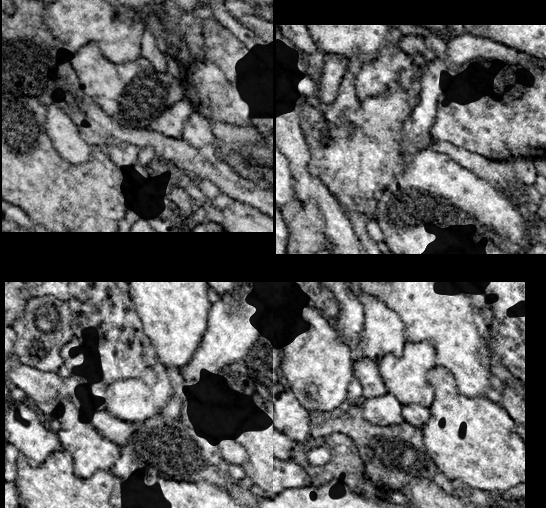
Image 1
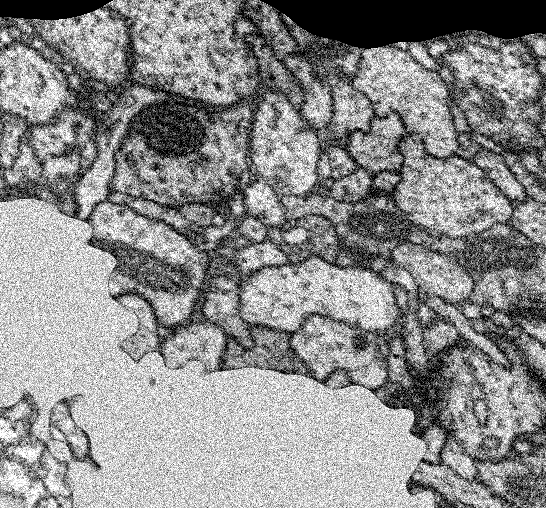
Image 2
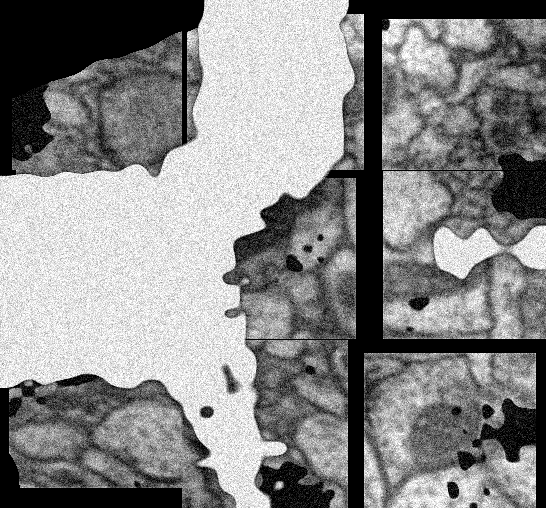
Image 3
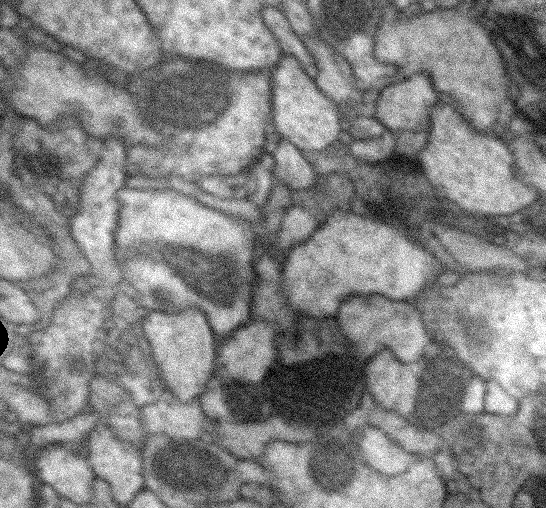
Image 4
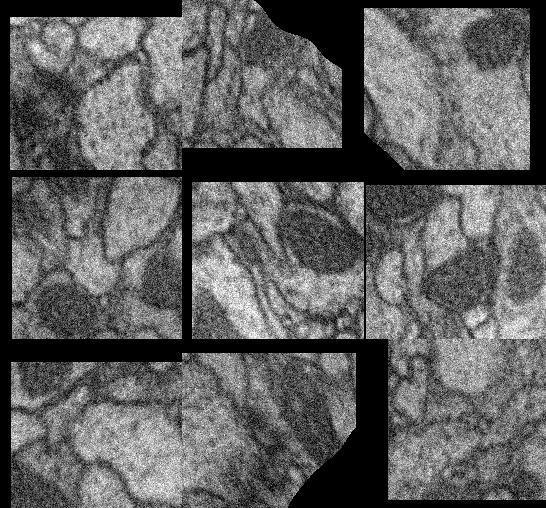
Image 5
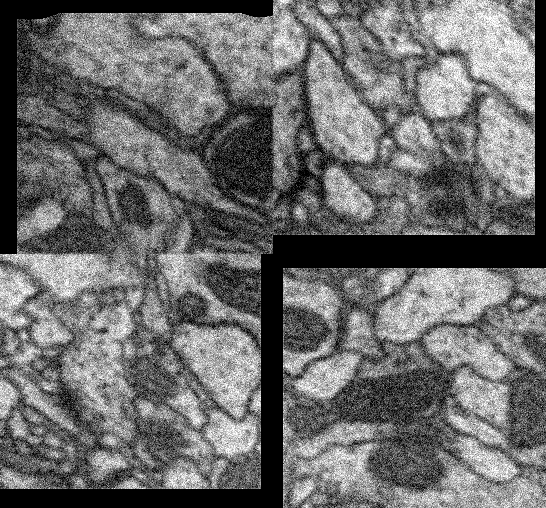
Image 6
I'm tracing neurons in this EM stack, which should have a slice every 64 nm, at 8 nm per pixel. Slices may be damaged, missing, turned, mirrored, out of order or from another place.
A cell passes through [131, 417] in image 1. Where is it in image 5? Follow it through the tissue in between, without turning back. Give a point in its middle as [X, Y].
[86, 263]

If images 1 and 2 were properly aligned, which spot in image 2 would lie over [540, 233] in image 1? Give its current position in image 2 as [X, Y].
[219, 268]

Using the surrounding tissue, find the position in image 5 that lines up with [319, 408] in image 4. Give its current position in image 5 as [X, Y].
[381, 203]

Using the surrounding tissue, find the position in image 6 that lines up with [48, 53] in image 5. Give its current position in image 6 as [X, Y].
[419, 154]

